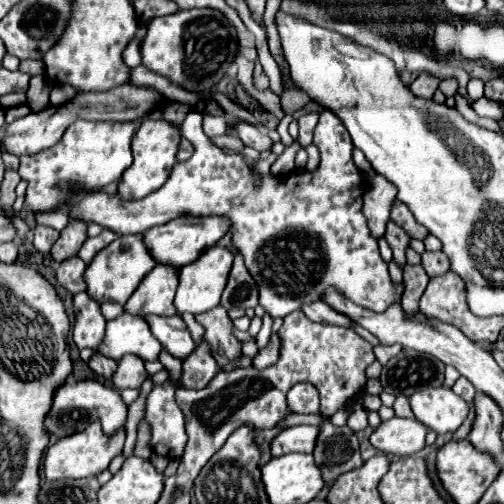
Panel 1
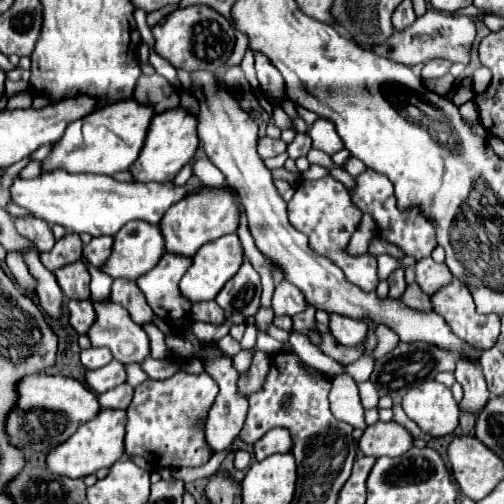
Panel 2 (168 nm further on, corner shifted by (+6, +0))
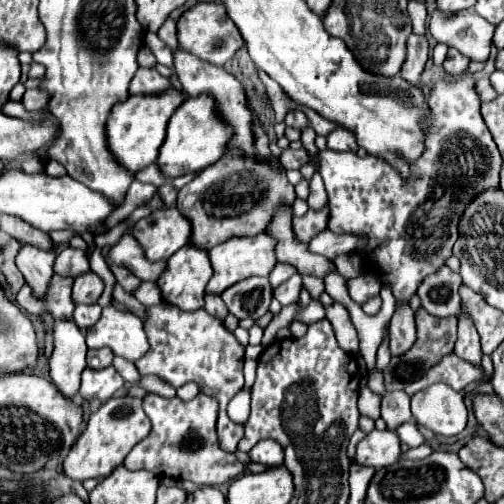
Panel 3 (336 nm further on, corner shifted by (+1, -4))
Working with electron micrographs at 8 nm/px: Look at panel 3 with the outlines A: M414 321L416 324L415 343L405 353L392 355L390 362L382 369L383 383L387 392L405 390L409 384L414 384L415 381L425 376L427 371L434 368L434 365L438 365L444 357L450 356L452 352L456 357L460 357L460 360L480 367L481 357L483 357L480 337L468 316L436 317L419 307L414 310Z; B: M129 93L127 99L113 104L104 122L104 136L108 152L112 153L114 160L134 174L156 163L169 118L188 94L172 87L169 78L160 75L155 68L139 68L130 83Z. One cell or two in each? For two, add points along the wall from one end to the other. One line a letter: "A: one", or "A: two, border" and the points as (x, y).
A: two, border (458, 316), (457, 338), (453, 346), (454, 351)
B: two, border (171, 85), (167, 90), (153, 95), (130, 94)

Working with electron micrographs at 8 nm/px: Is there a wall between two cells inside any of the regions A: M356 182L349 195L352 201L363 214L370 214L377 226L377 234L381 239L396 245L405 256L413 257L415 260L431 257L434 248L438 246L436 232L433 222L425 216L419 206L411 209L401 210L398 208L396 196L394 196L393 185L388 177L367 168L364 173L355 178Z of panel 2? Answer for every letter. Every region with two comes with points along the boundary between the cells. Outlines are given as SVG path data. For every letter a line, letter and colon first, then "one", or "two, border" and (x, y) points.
A: one

